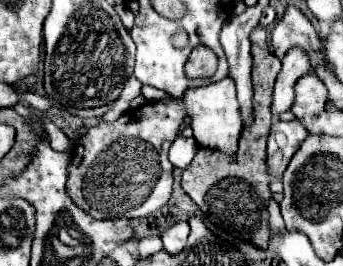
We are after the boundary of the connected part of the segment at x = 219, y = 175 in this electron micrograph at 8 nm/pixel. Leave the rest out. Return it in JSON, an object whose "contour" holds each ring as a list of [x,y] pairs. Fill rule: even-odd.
{"contour":[[[256,26],[250,34],[252,42],[252,84],[254,84],[254,120],[250,126],[242,128],[238,150],[234,156],[228,156],[220,150],[200,146],[194,160],[186,166],[182,174],[182,188],[202,210],[202,214],[216,224],[218,228],[240,236],[242,242],[248,242],[260,250],[268,248],[270,230],[268,230],[268,202],[270,202],[270,174],[266,166],[266,138],[270,132],[272,120],[272,88],[280,72],[280,60],[268,48],[268,34],[264,28]]]}

